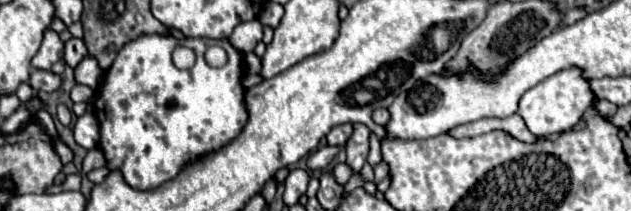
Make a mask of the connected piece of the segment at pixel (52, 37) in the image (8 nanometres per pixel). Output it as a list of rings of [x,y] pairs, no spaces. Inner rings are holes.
[[[48,29],[44,33],[44,41],[40,45],[40,51],[32,59],[32,67],[36,67],[36,69],[50,69],[56,61],[62,59],[62,53],[64,53],[64,43],[60,41],[58,33]]]

